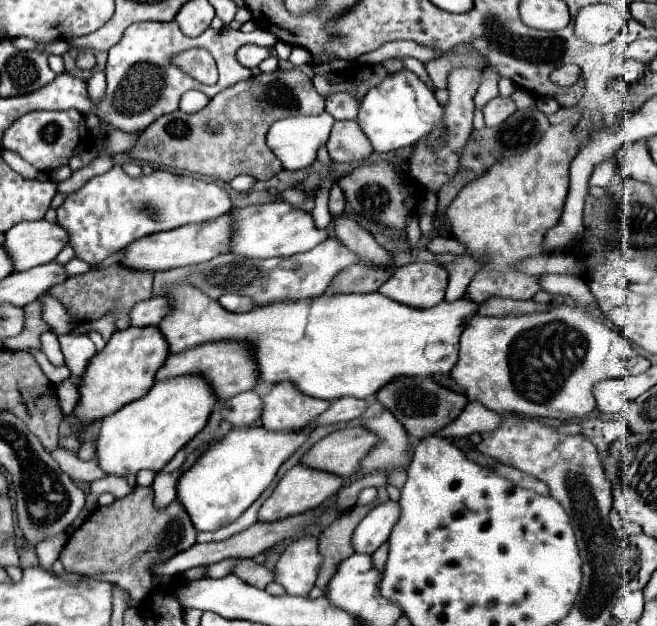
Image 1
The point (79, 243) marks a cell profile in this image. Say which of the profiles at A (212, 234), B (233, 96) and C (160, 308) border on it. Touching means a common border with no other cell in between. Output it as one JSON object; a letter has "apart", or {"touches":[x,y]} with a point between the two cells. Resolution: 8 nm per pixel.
{"A":{"touches":[176,228]},"B":{"touches":[191,175]},"C":"apart"}

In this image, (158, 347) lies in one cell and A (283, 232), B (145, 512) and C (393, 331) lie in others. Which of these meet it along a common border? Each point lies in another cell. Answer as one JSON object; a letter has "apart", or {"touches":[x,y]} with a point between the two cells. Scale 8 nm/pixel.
{"A":"apart","B":"apart","C":{"touches":[164,339]}}

